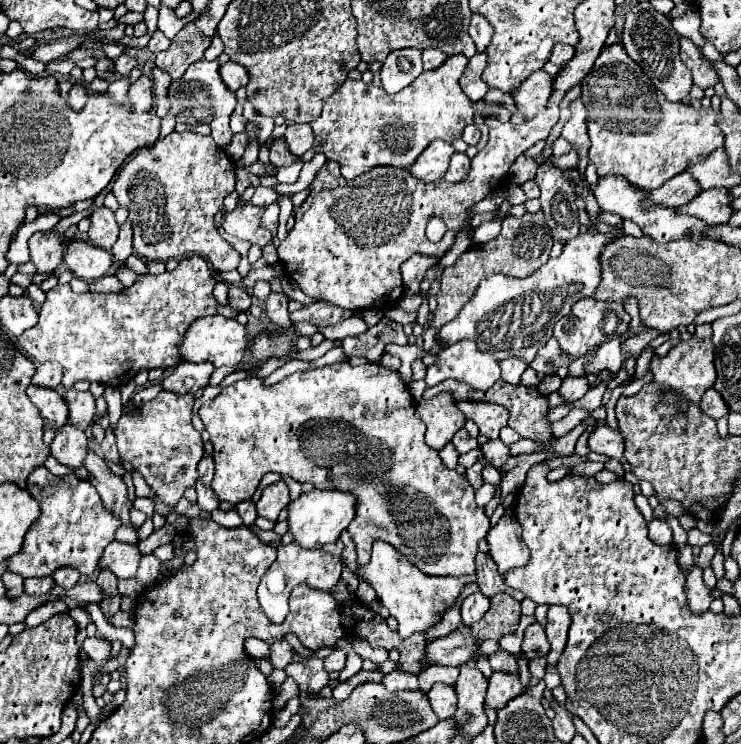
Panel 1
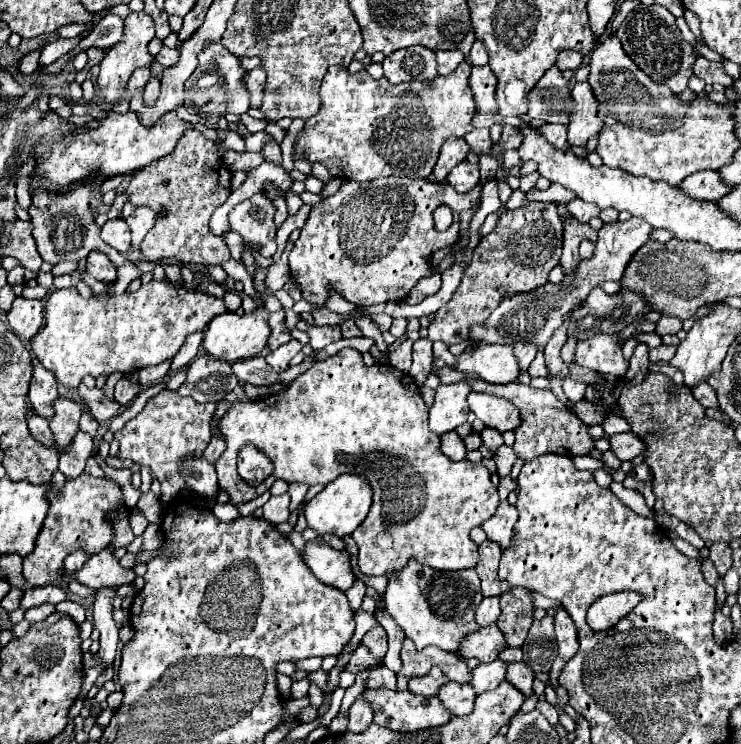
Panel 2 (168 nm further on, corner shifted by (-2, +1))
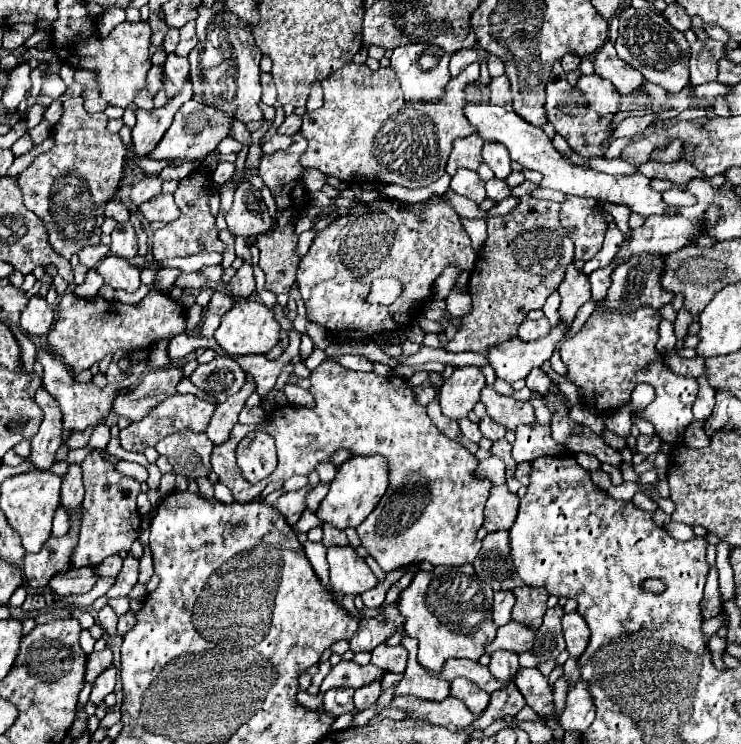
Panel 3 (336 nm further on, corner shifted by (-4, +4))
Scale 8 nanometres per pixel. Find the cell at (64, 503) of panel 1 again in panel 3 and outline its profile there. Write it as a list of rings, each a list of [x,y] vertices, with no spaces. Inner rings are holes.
[[[76,509],[70,515],[70,531],[64,537],[50,535],[40,553],[26,553],[24,577],[30,587],[42,589],[56,573],[70,569],[70,557],[74,553],[74,545],[78,545],[80,521],[82,521],[82,509]]]

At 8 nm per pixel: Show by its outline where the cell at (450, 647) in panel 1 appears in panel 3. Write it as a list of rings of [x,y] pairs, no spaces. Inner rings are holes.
[[[510,621],[502,627],[498,627],[494,641],[486,643],[486,653],[492,655],[498,649],[506,649],[512,653],[522,653],[522,651],[530,651],[532,649],[532,639],[534,639],[534,629]]]

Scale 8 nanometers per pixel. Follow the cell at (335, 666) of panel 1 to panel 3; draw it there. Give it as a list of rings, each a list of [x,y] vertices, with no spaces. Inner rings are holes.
[[[378,645],[378,649],[372,651],[372,663],[380,669],[392,671],[392,673],[402,673],[406,669],[406,649],[404,647],[388,647],[388,645]]]

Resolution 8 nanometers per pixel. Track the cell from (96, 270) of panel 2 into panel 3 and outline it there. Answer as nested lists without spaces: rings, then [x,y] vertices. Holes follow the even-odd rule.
[[[116,255],[104,257],[98,263],[96,271],[104,279],[104,283],[114,289],[124,289],[128,293],[134,293],[140,287],[140,269],[132,267],[122,257],[116,257]]]

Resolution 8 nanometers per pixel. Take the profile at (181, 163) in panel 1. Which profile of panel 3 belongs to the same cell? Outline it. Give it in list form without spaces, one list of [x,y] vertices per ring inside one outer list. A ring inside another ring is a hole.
[[[202,167],[180,179],[178,189],[174,191],[176,205],[180,205],[180,217],[158,231],[154,231],[152,237],[152,255],[156,261],[166,259],[166,257],[188,257],[188,255],[198,255],[198,253],[222,253],[224,245],[218,239],[218,229],[214,225],[214,215],[210,213],[210,197],[214,193],[214,181],[212,181],[212,171]]]

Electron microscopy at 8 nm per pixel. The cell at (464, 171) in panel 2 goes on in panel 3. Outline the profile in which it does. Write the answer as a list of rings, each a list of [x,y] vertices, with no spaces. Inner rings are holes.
[[[458,169],[456,175],[450,181],[450,189],[458,195],[464,195],[476,203],[482,203],[482,199],[486,197],[484,191],[484,181],[478,177],[476,171],[468,171],[468,169]]]

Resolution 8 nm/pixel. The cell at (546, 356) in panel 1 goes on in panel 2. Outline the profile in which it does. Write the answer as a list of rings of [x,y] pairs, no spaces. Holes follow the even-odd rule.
[[[542,352],[536,354],[534,362],[532,362],[530,368],[528,368],[528,374],[530,374],[532,378],[536,378],[536,376],[548,376],[548,368],[546,368],[546,364],[544,364],[544,354],[542,354]]]

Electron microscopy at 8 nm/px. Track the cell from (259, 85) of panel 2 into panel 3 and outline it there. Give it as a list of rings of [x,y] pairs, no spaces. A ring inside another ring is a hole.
[[[262,73],[262,103],[274,105],[276,103],[276,87],[270,73]]]

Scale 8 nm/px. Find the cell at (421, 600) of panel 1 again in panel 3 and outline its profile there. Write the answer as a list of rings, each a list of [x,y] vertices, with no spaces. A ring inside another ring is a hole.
[[[472,565],[440,567],[434,571],[418,571],[412,583],[400,593],[398,611],[404,615],[404,631],[418,639],[418,663],[432,673],[438,673],[446,659],[466,657],[478,661],[484,653],[484,643],[496,635],[496,625],[490,619],[494,591],[482,581]]]

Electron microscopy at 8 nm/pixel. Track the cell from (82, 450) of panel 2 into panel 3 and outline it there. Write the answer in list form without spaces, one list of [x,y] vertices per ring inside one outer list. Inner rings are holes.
[[[78,463],[68,465],[66,475],[62,477],[62,505],[66,509],[76,509],[82,503],[82,467]]]

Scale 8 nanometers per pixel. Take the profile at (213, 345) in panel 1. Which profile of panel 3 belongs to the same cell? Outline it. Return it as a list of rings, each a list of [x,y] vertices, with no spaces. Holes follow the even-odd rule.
[[[236,301],[234,309],[230,309],[222,317],[220,327],[214,333],[214,339],[228,357],[266,355],[278,343],[278,333],[280,333],[280,325],[276,323],[272,309],[264,307],[258,301]]]

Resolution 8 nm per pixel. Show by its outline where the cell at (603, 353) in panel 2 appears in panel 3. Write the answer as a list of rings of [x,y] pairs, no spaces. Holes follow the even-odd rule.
[[[642,307],[630,315],[618,315],[596,309],[584,327],[560,347],[562,361],[568,365],[568,377],[582,389],[584,403],[598,411],[620,409],[630,401],[630,393],[638,383],[650,383],[656,389],[656,399],[642,413],[632,413],[648,419],[662,441],[682,441],[684,429],[690,425],[692,405],[698,393],[694,377],[678,377],[666,365],[656,351],[660,313],[652,307]]]

